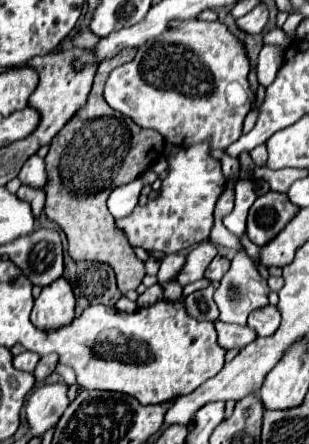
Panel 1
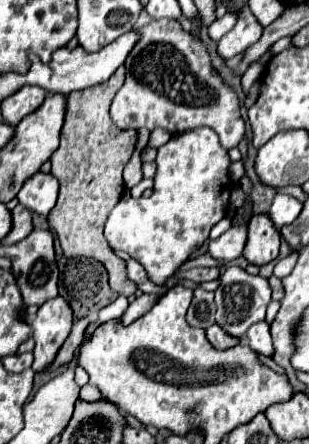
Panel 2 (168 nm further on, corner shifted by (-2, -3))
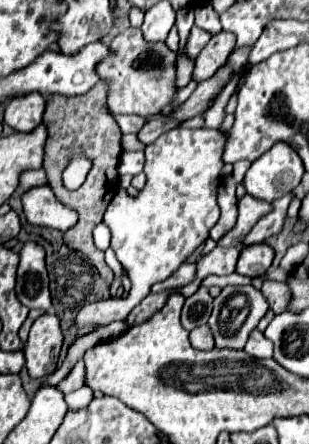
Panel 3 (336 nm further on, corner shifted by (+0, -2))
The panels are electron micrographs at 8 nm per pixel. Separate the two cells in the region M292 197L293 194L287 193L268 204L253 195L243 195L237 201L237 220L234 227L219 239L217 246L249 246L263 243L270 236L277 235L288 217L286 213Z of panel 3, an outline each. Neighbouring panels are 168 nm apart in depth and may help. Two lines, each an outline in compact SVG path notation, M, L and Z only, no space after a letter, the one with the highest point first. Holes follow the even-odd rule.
M287 193L279 199L271 201L271 207L269 214L263 215L256 224L254 224L253 229L243 238L243 246L249 246L255 243L263 243L267 241L270 236L277 235L280 230L283 229L283 225L286 221L288 215L288 205L290 205L293 199L293 194Z
M245 194L237 201L237 220L231 231L226 232L217 242L217 246L225 248L243 246L243 238L253 229L254 224L265 214L273 210L271 204L253 195Z

